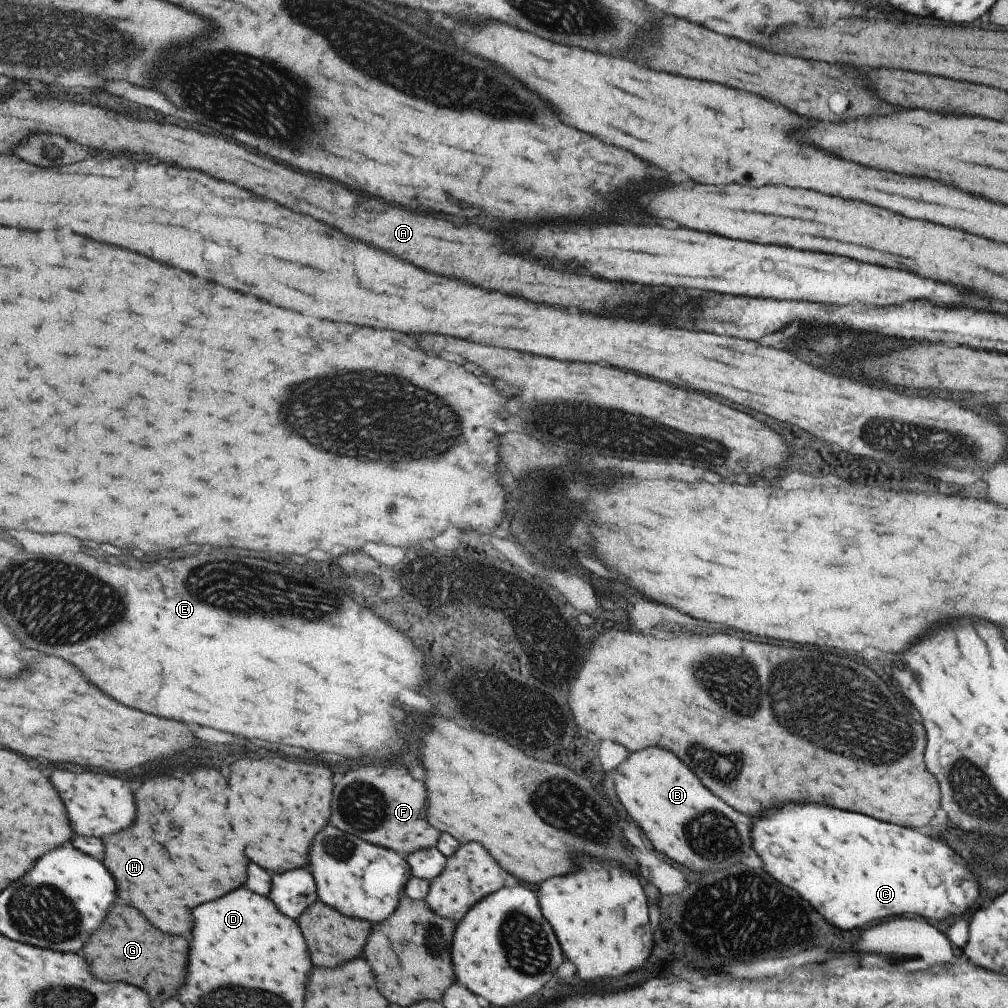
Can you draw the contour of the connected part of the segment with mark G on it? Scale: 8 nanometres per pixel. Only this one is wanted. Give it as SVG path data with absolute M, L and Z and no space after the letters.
M115 904L115 908L105 914L103 922L89 936L87 944L80 951L80 955L83 960L89 960L89 970L95 974L95 978L99 978L103 982L105 980L123 980L127 984L133 984L133 986L145 990L145 994L149 994L153 1006L161 1004L167 998L177 998L177 990L186 978L187 942L179 936L167 936L167 934L157 932L137 910L133 910L129 906L121 906L121 904Z

